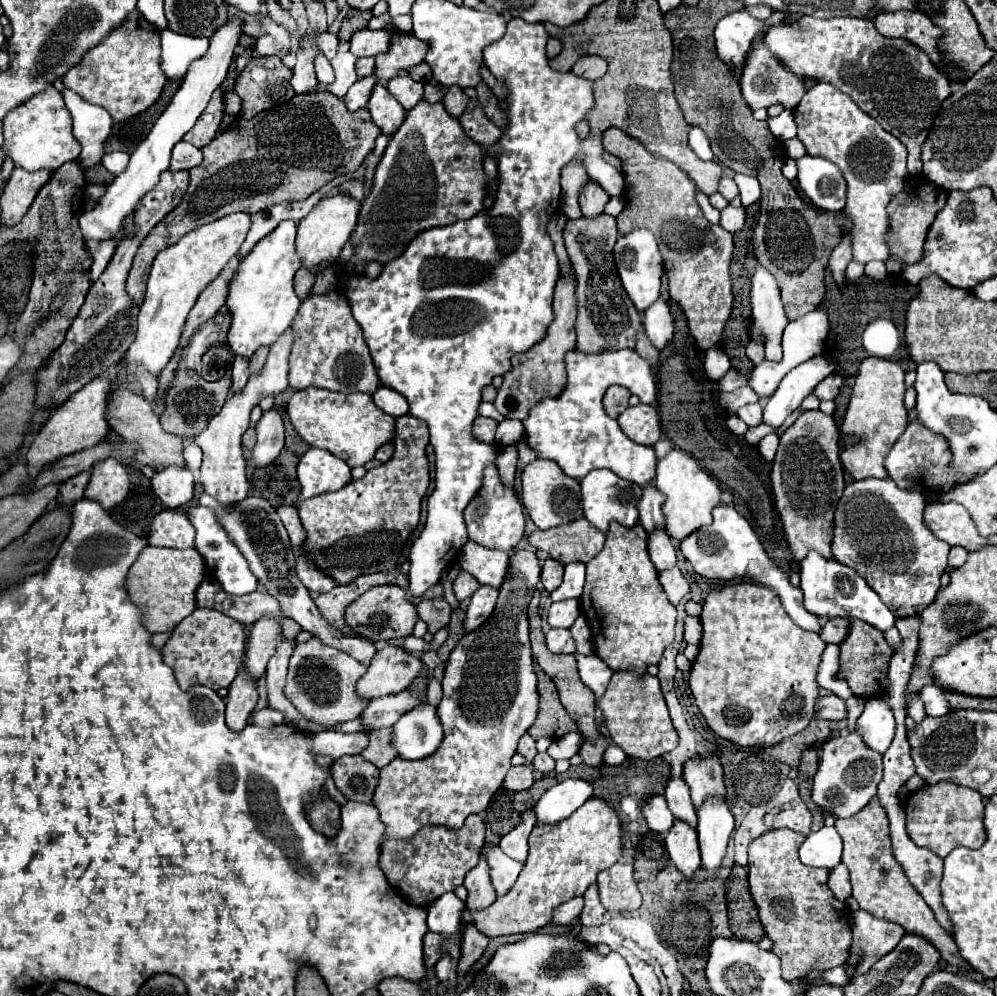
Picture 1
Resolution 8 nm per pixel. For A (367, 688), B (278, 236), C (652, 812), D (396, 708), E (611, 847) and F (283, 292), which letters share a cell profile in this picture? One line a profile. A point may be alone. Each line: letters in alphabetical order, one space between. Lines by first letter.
A
B F
C
D
E

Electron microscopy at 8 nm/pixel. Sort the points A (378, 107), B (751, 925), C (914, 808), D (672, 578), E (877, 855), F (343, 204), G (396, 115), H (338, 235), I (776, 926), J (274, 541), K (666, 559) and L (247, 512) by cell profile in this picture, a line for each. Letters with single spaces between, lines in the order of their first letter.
A G
B
C
D
E
F H
I
J L
K

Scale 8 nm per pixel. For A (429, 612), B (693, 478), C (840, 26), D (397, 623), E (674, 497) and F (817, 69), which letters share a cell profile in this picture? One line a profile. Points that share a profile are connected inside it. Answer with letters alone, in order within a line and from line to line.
A
B E
C F
D

